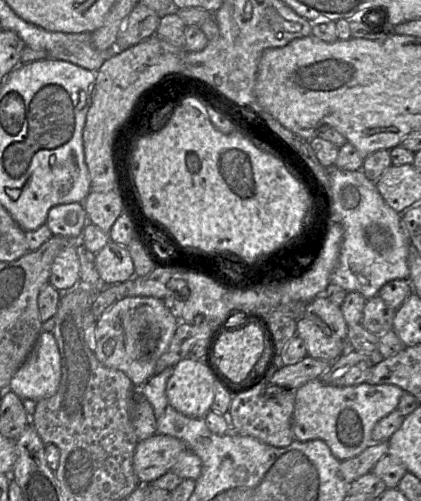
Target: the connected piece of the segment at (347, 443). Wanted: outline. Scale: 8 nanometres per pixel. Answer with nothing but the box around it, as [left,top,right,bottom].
[292,379,405,461]

